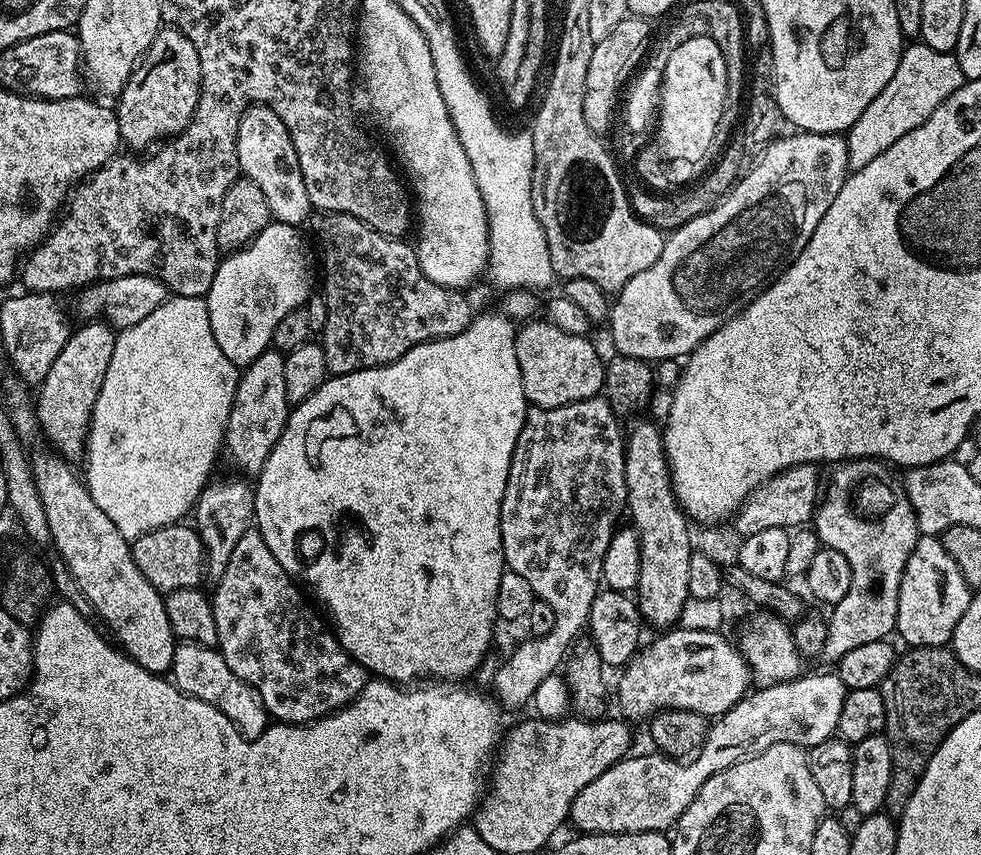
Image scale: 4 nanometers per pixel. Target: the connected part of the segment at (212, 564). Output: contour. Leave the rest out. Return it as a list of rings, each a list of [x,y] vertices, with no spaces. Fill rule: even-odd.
[[[220,480],[204,485],[196,500],[194,509],[194,527],[200,535],[204,547],[204,563],[207,579],[218,582],[226,570],[226,562],[230,562],[230,554],[236,543],[253,527],[256,515],[256,498],[251,483],[243,484],[240,480]]]

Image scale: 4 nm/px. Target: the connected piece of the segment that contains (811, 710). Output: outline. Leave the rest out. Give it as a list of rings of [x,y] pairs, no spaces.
[[[832,670],[801,674],[794,680],[753,691],[709,723],[704,744],[691,758],[676,759],[649,750],[645,756],[629,754],[610,770],[598,774],[574,798],[571,823],[576,823],[584,834],[671,829],[705,782],[739,760],[762,754],[772,744],[796,744],[807,750],[833,739],[848,691]]]

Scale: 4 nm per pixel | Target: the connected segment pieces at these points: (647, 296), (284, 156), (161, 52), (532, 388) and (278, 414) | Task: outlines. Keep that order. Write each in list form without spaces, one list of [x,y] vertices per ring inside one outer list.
[[[796,130],[791,134],[793,136],[777,135],[771,142],[765,144],[759,153],[761,156],[757,158],[756,165],[752,169],[749,167],[741,175],[740,179],[732,187],[732,191],[719,204],[715,204],[706,214],[686,222],[686,226],[675,228],[674,231],[667,233],[662,246],[662,254],[658,254],[658,262],[654,262],[654,266],[642,270],[642,274],[634,274],[634,278],[630,278],[630,282],[626,282],[624,289],[615,293],[610,304],[610,315],[606,321],[606,328],[612,331],[612,344],[616,347],[615,351],[619,355],[642,359],[647,362],[679,361],[681,358],[687,357],[688,353],[694,351],[701,342],[706,338],[710,338],[710,334],[714,334],[714,330],[721,328],[726,321],[733,320],[755,298],[757,292],[761,291],[785,265],[795,260],[796,255],[806,246],[806,242],[810,242],[810,234],[814,234],[814,230],[818,230],[818,222],[822,222],[822,214],[826,214],[826,210],[830,210],[830,202],[834,202],[834,198],[838,198],[844,180],[850,174],[848,142],[838,132],[834,134],[814,134],[813,132]]]
[[[252,104],[242,114],[238,122],[236,135],[236,163],[239,171],[247,179],[258,182],[262,195],[266,198],[266,206],[270,206],[273,221],[292,225],[303,225],[313,215],[314,209],[310,202],[310,194],[306,194],[306,182],[302,178],[302,166],[298,166],[298,154],[294,150],[294,142],[290,138],[290,130],[286,130],[286,122],[274,114],[264,104]]]
[[[161,27],[115,101],[114,111],[121,141],[127,147],[128,144],[132,147],[129,149],[140,150],[136,148],[151,149],[169,138],[179,136],[192,121],[199,97],[200,63],[194,42],[190,42],[190,38],[186,38],[186,34],[177,28]]]
[[[532,318],[516,333],[518,366],[522,370],[522,390],[529,405],[537,408],[557,408],[579,400],[601,395],[604,387],[605,361],[591,344],[588,336],[566,334],[547,318]]]
[[[267,350],[239,373],[223,447],[226,456],[228,452],[229,458],[244,472],[258,474],[262,470],[288,421],[290,405],[286,398],[284,357],[281,351]]]

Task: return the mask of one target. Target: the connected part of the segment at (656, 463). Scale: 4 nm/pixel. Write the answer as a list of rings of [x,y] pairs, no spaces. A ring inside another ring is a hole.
[[[640,420],[632,429],[627,429],[624,441],[624,481],[626,482],[627,515],[632,515],[631,527],[635,529],[640,540],[641,570],[634,589],[634,599],[640,607],[640,615],[645,625],[653,624],[656,630],[668,630],[679,621],[690,599],[686,586],[687,571],[694,551],[692,536],[688,533],[690,521],[684,515],[684,509],[676,501],[672,489],[672,475],[668,469],[668,459],[664,453],[664,434],[659,423],[651,424],[648,420]]]

